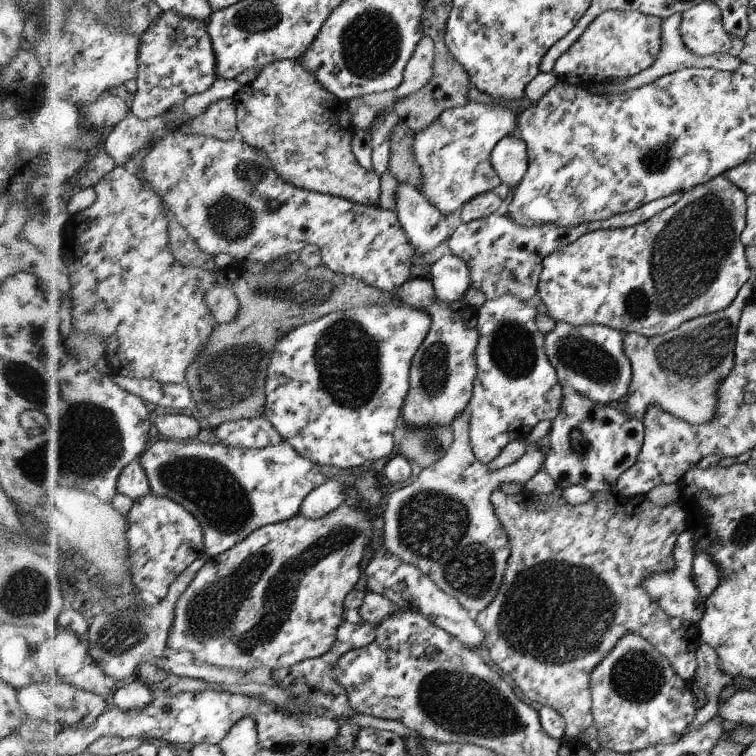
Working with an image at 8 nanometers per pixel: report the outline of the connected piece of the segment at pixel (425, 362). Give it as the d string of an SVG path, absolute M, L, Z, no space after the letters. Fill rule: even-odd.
M411 277L394 290L400 306L422 308L432 318L427 338L419 346L411 364L410 386L403 406L403 426L450 426L458 414L468 408L471 401L478 364L476 349L479 331L476 328L477 308L461 297L452 302L436 302L434 286L430 279Z

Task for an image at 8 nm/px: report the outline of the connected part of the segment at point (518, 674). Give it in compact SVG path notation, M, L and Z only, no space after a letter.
M557 487L550 494L535 494L524 490L518 495L507 495L500 489L492 493L491 501L495 503L496 514L500 520L504 520L504 530L508 530L508 538L511 538L511 556L508 558L508 578L504 578L504 590L500 590L500 594L496 594L496 602L491 602L486 609L477 615L475 621L479 623L479 627L484 632L484 656L485 659L495 667L503 676L509 676L513 685L522 692L522 696L526 696L532 702L538 702L542 706L550 706L562 716L565 720L565 736L564 740L581 739L584 730L594 722L591 698L591 673L599 666L600 662L608 656L615 646L626 634L636 632L647 639L648 642L668 658L669 662L676 669L676 674L680 674L685 681L692 680L697 669L696 649L701 643L699 627L682 619L681 617L672 617L659 605L654 602L646 590L644 590L644 580L650 574L660 574L660 572L668 572L674 568L674 556L672 550L675 550L676 542L679 540L680 534L687 531L687 515L686 511L678 502L670 504L670 506L658 506L652 504L644 495L624 496L615 491L594 492L593 497L586 503L571 505L564 500L562 496L564 488Z

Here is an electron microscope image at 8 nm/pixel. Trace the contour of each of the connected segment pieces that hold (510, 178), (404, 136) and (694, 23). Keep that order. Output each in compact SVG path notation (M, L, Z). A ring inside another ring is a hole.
M518 132L504 137L491 153L492 168L511 190L519 186L524 174L527 174L529 161L527 143L522 140Z
M400 121L396 124L390 142L392 142L390 153L390 166L388 171L392 174L396 172L408 172L404 174L408 184L414 184L414 188L420 189L422 178L420 178L420 166L414 160L412 154L412 142L414 142L415 132L405 123Z
M704 1L682 12L680 34L684 46L696 56L729 53L737 56L744 46L741 38L724 30L723 12L712 1Z

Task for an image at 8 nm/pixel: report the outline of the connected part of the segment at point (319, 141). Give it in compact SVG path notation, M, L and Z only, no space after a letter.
M286 59L265 66L260 78L244 85L235 101L242 139L268 154L286 182L308 192L378 206L381 177L360 166L351 148L354 126L348 104L332 96L299 60Z

